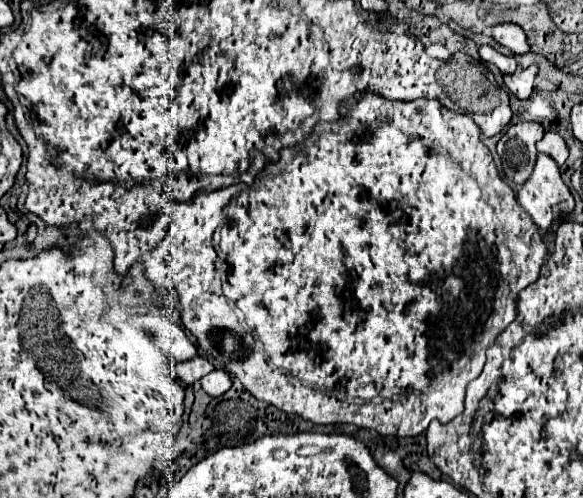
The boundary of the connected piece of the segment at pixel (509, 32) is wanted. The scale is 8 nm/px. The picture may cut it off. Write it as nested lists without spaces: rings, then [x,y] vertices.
[[[498,24],[492,28],[492,36],[494,40],[508,48],[512,54],[526,54],[530,52],[530,44],[528,44],[528,38],[524,34],[524,30],[516,24]]]

